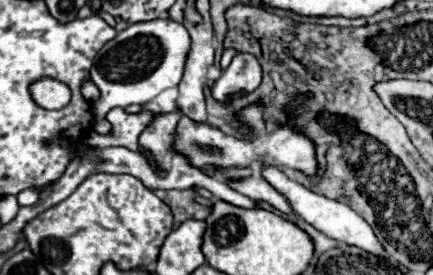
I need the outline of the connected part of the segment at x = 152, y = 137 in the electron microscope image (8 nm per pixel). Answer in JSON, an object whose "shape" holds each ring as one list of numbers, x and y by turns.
{"shape":[[174,110,172,114,158,116,140,134,140,148,150,154,150,160,156,166,156,170,166,170,166,160,168,154,172,152,172,134,176,134,178,120,180,120,180,112]]}

